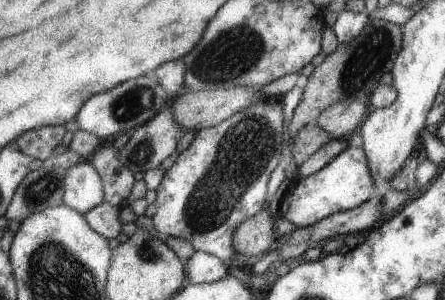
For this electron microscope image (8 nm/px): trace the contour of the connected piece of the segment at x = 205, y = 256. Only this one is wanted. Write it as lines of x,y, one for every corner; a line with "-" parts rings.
195,250
192,257
189,257
187,260
187,274
190,284
215,282
231,275
227,263
208,252

